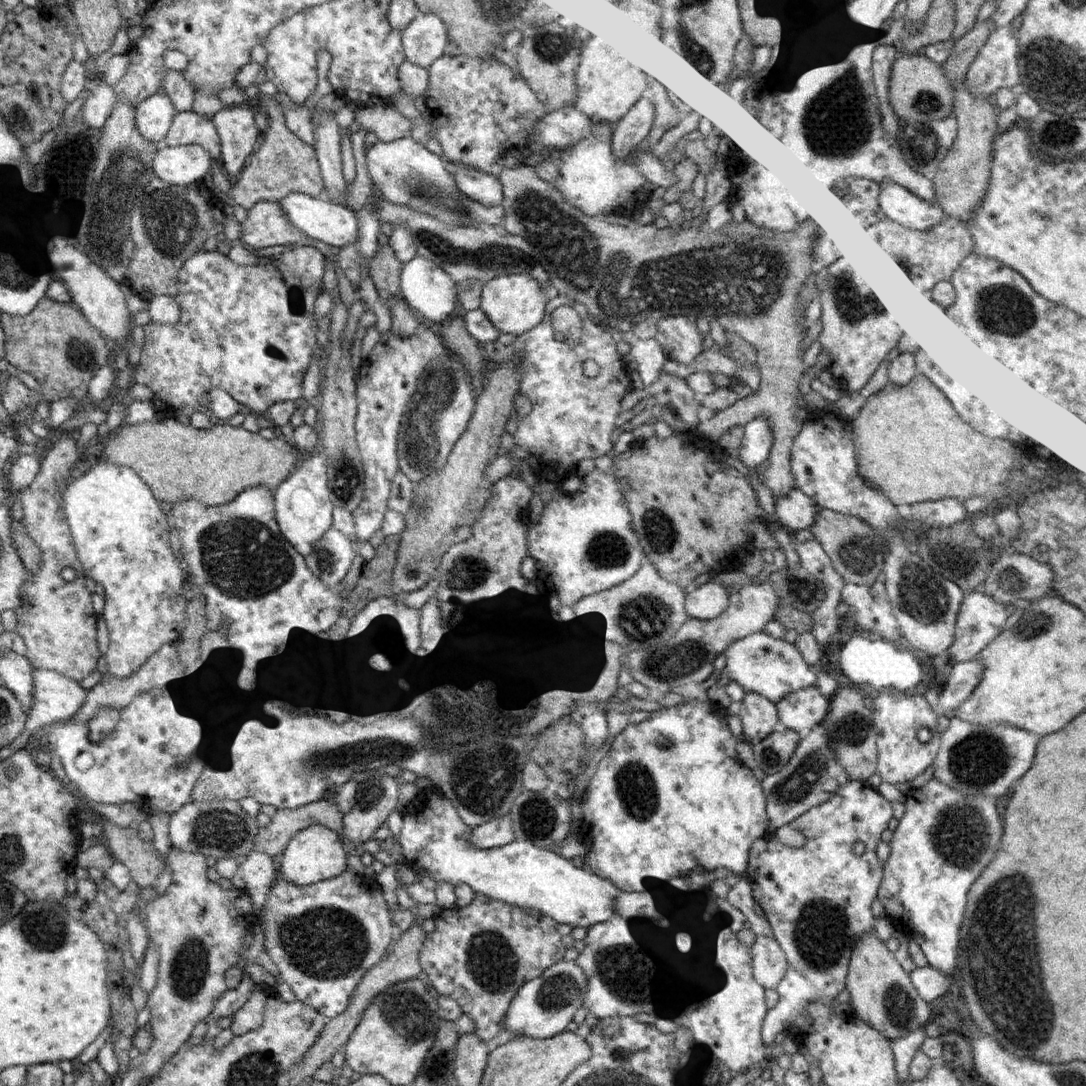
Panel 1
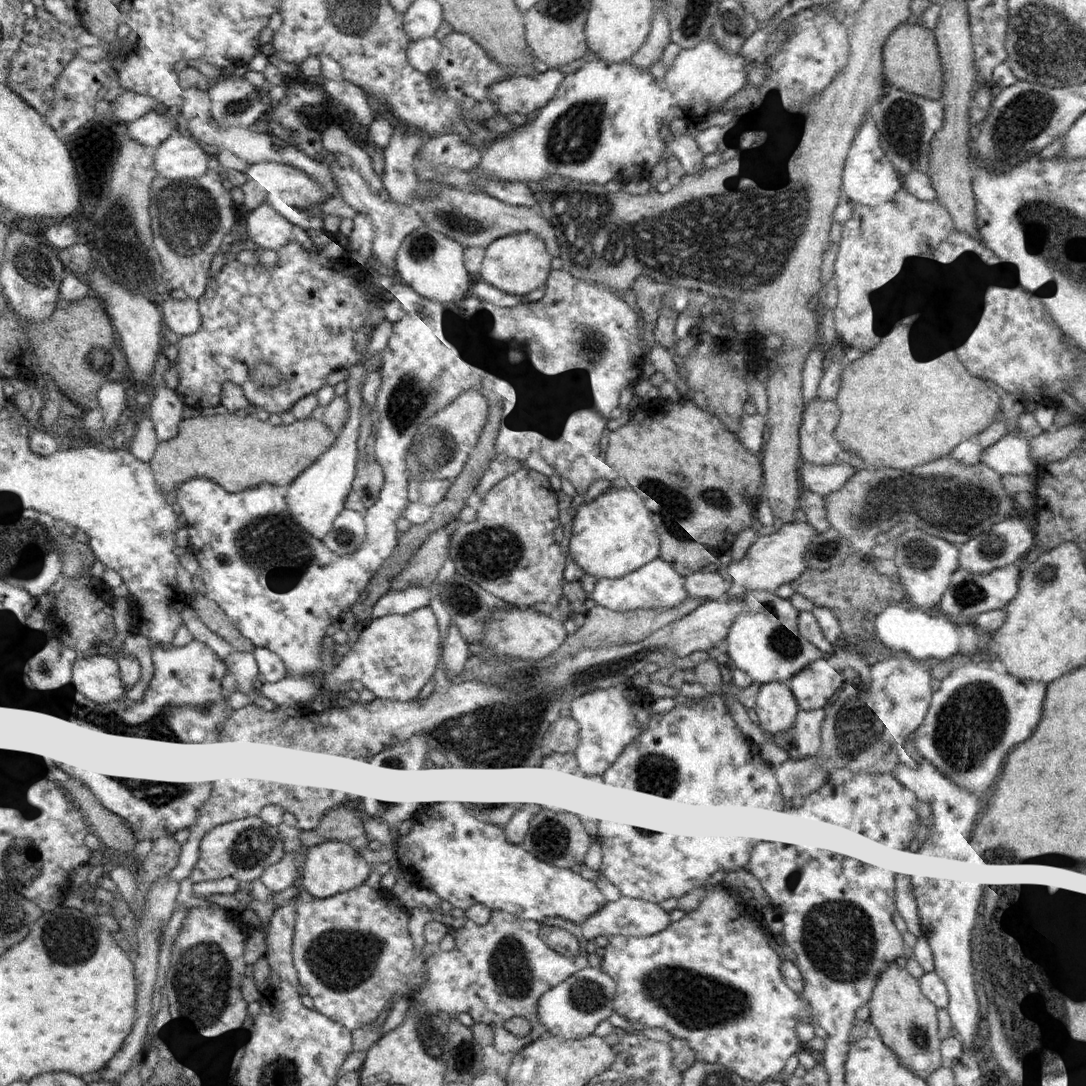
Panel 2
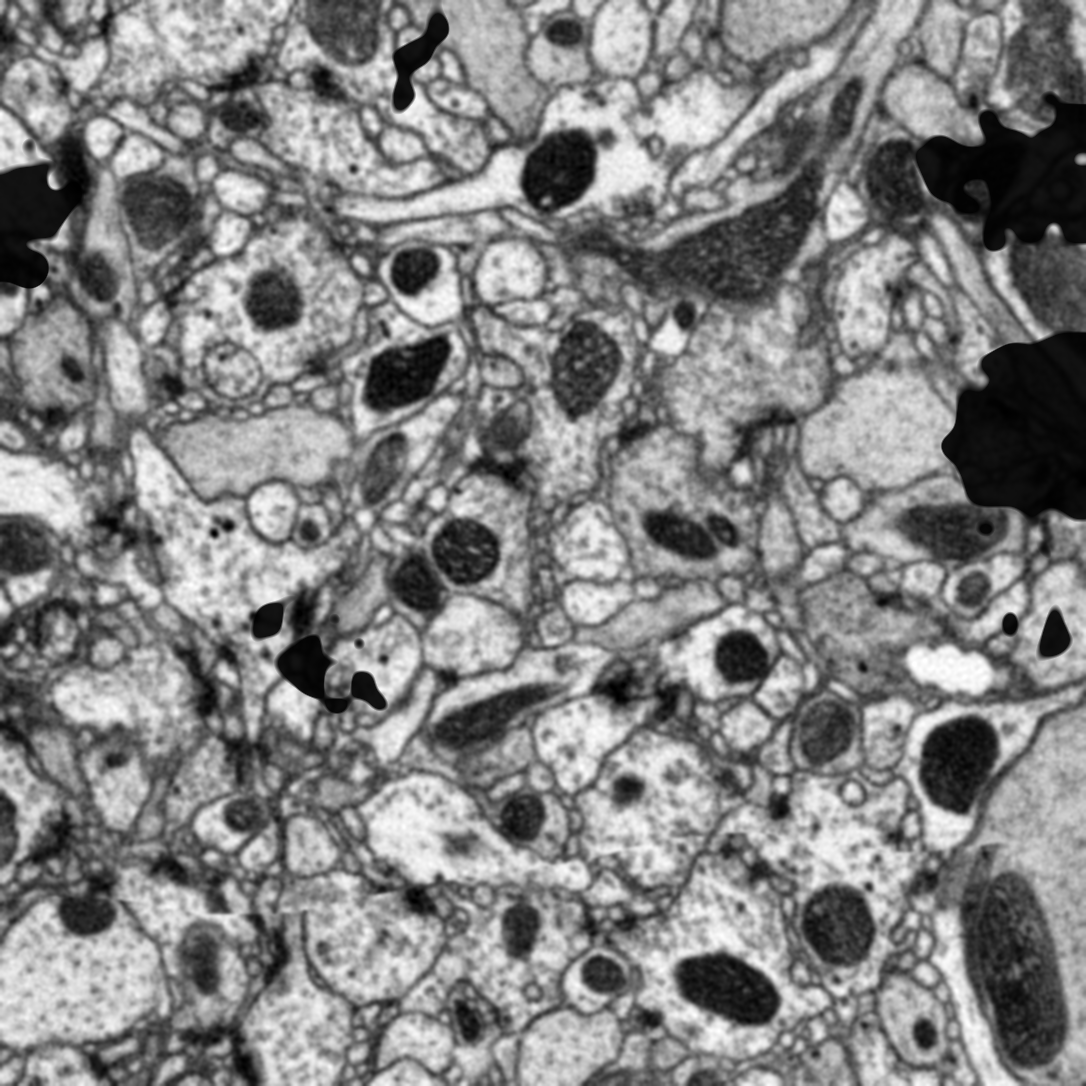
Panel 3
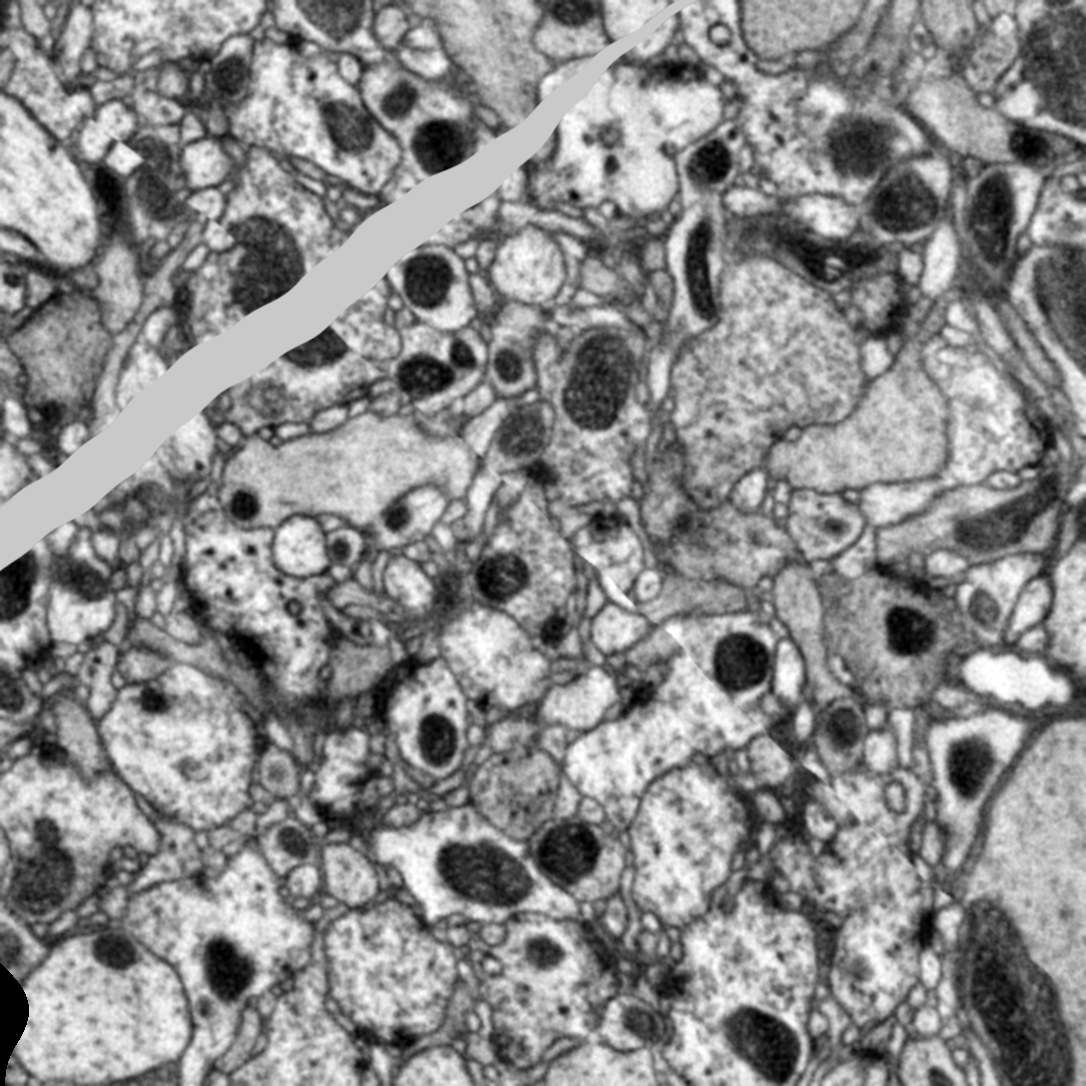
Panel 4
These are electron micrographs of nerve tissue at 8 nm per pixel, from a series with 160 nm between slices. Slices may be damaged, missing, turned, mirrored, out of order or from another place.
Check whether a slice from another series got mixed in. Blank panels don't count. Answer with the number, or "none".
none

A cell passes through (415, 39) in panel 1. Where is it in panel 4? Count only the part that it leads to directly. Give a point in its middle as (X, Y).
(390, 25)

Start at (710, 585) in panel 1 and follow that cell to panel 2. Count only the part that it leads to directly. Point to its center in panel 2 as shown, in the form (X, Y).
(705, 586)

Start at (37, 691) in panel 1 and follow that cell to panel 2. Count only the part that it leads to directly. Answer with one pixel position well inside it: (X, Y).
(99, 678)

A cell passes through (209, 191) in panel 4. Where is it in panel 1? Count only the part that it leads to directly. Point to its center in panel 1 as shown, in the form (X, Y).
(268, 226)

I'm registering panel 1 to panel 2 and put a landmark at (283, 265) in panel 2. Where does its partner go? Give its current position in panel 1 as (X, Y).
(262, 270)

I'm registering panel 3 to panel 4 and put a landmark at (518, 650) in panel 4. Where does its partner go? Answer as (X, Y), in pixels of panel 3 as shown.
(481, 627)

